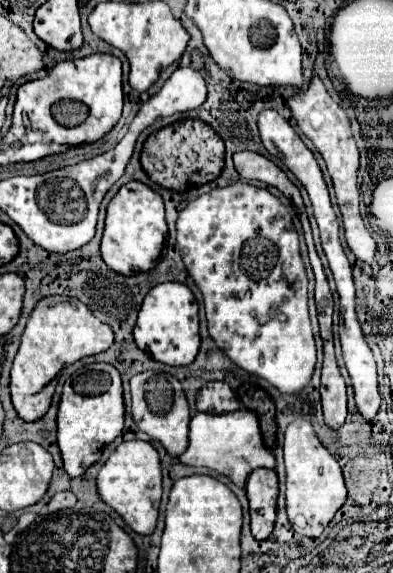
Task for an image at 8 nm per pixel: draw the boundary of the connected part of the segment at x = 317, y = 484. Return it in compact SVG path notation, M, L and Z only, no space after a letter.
M295 420L285 430L285 470L287 470L287 516L297 534L317 538L325 526L333 520L335 512L343 506L347 490L343 484L343 474L337 460L325 450L313 432L311 422Z

